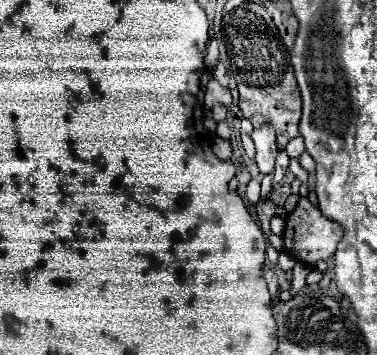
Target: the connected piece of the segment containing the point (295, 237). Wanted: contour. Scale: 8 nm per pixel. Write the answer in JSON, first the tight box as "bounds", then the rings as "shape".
{"bounds":[283,196,343,268],"shape":[[[305,196],[299,198],[297,208],[287,216],[285,220],[285,232],[283,232],[283,252],[287,252],[289,256],[293,256],[295,260],[309,264],[315,268],[315,264],[319,260],[329,260],[335,254],[337,242],[341,240],[343,230],[337,222],[325,218],[319,208],[315,208]]]}

